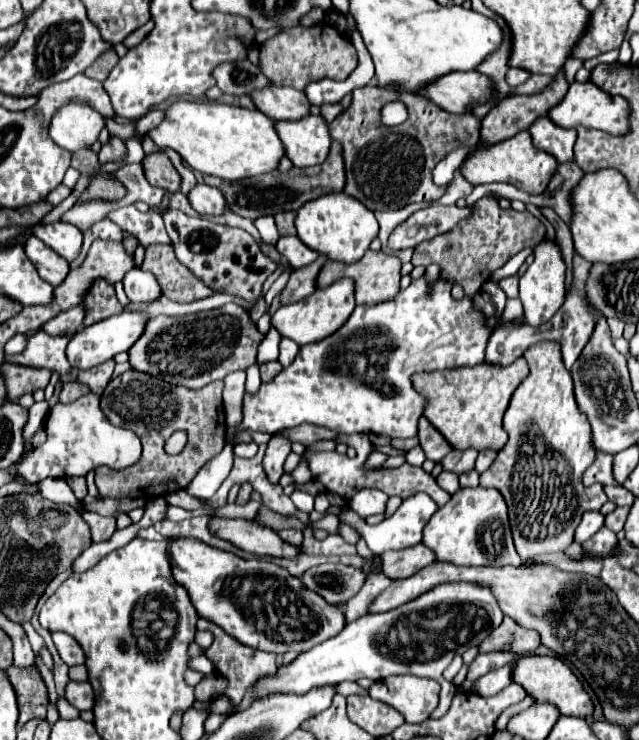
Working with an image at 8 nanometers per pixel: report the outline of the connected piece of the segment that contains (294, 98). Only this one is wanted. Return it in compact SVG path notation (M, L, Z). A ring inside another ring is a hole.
M270 86L268 90L260 90L260 94L252 94L252 100L256 108L274 122L296 122L310 114L310 102L306 94L288 86Z

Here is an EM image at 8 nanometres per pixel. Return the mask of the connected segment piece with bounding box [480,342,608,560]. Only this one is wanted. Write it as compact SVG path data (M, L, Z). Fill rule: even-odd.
M536 342L534 346L530 346L526 352L524 352L524 358L530 366L530 374L528 378L516 388L516 392L512 394L512 400L510 400L510 406L504 414L504 430L508 432L508 442L506 446L498 452L496 460L492 462L492 466L480 474L480 484L482 486L488 486L488 488L498 488L508 504L508 514L510 514L510 526L512 526L512 538L514 538L514 546L516 546L516 552L520 554L520 558L530 558L534 554L544 554L544 552L562 552L566 550L572 542L574 542L574 530L582 518L582 514L586 510L600 510L600 506L608 500L606 494L604 494L604 486L602 484L592 484L592 486L584 486L582 484L582 474L584 470L596 460L596 450L592 448L592 438L590 438L590 426L588 426L588 420L584 418L584 414L578 410L576 406L576 400L574 400L574 392L572 392L572 376L570 372L566 370L564 362L562 362L562 350L560 350L560 344L556 342Z

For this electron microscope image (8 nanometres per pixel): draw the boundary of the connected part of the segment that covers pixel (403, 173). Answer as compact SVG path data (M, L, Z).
M374 82L362 88L356 88L352 92L352 104L344 114L336 116L330 124L330 136L342 144L342 156L346 164L346 186L344 192L348 196L354 196L360 200L368 210L398 210L410 202L434 202L438 200L448 186L438 186L432 182L432 170L434 166L446 158L452 150L464 146L468 148L468 156L474 154L478 144L478 130L480 130L480 118L474 114L450 114L442 110L432 100L420 96L420 94L404 94L404 100L408 102L408 122L388 128L380 126L380 106L392 98L392 92L380 90Z

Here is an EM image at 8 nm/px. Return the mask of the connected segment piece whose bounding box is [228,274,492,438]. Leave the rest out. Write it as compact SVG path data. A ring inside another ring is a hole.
M426 274L412 280L408 288L400 290L396 294L396 298L392 300L386 300L386 302L378 302L378 304L360 304L354 308L352 316L348 318L348 322L336 330L334 334L322 338L320 342L312 342L312 344L306 344L300 348L296 360L284 368L270 384L262 384L260 386L260 392L256 396L250 396L246 394L244 396L244 418L242 418L242 424L236 428L236 430L228 430L228 436L238 432L238 430L258 430L258 432L276 432L276 430L282 430L282 428L292 428L292 426L298 426L298 424L304 424L304 422L310 422L310 424L318 424L318 426L326 426L338 434L354 434L354 432L362 432L362 434L386 434L390 438L412 438L418 434L418 420L420 416L424 414L424 408L426 408L426 398L416 392L414 384L412 384L412 374L416 372L430 372L430 370L444 370L444 368L458 368L458 366L476 366L476 364L482 364L484 362L484 356L486 356L486 346L488 346L488 338L492 336L492 328L486 324L486 316L474 308L474 302L470 296L464 296L462 300L456 300L450 290L452 290L454 282L444 278L444 276L438 276L434 282L428 282Z

